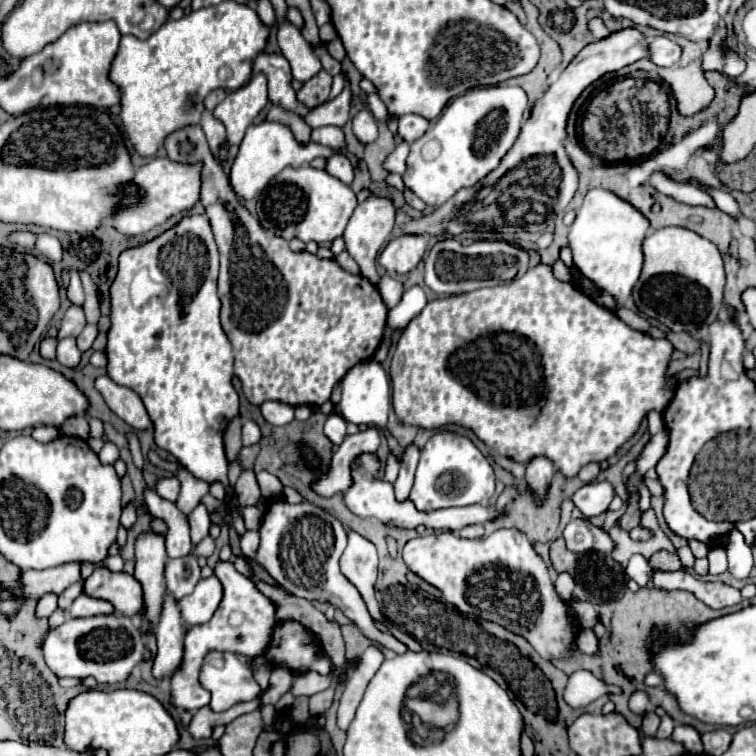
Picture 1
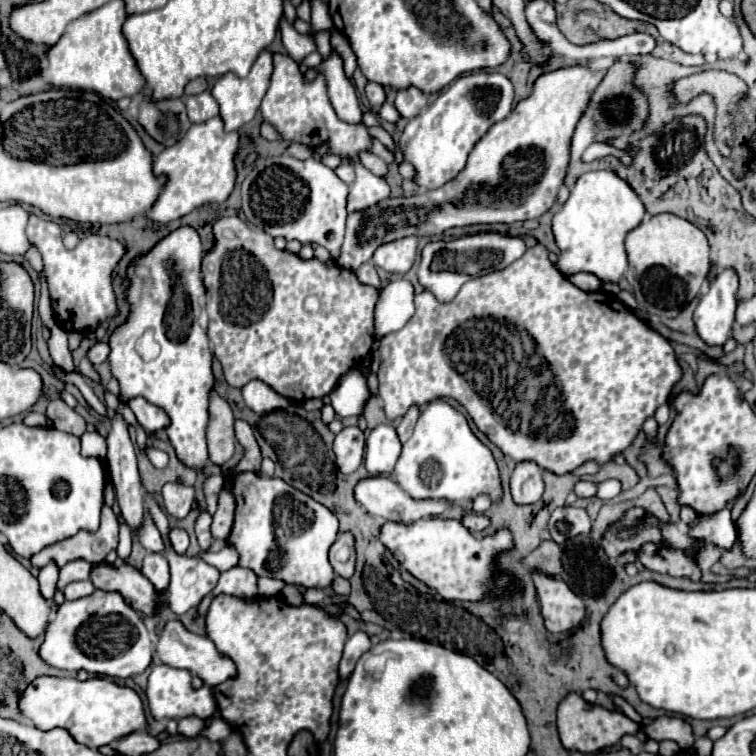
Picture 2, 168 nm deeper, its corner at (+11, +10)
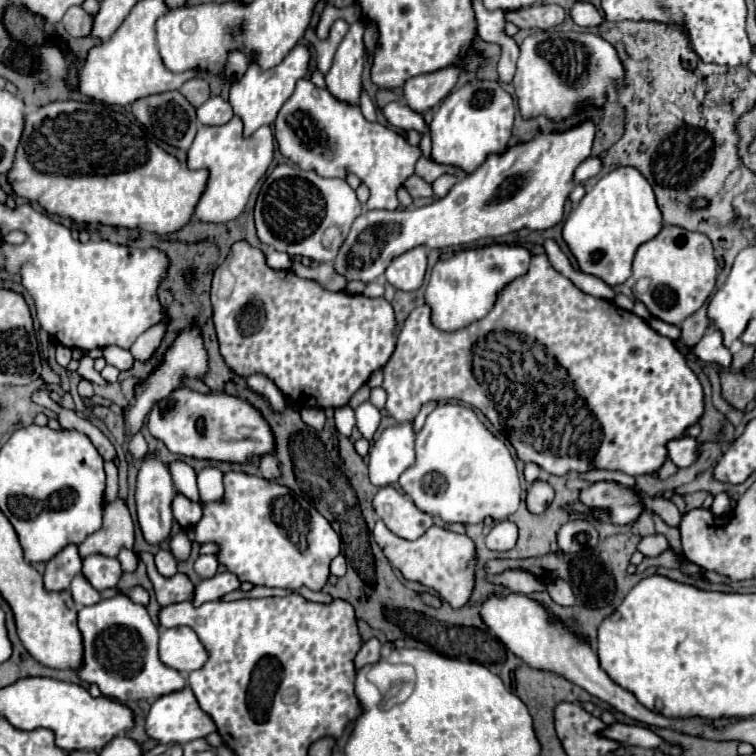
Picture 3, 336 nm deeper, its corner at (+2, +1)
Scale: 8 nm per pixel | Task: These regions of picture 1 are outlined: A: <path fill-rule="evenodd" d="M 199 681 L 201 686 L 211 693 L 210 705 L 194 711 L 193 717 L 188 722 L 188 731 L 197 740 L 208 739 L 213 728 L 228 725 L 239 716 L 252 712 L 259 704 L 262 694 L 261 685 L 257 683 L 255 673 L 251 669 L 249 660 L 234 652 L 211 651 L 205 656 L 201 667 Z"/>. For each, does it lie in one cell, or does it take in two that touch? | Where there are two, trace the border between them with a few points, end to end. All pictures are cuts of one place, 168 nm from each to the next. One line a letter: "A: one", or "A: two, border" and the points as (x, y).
A: two, border (258, 699), (253, 698), (249, 701), (239, 702), (224, 711), (214, 711), (210, 705)

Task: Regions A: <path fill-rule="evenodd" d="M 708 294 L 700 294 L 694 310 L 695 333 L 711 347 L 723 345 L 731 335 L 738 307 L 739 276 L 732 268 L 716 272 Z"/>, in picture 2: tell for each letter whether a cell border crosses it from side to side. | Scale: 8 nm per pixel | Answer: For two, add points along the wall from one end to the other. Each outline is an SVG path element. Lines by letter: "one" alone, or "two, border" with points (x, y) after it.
A: one

